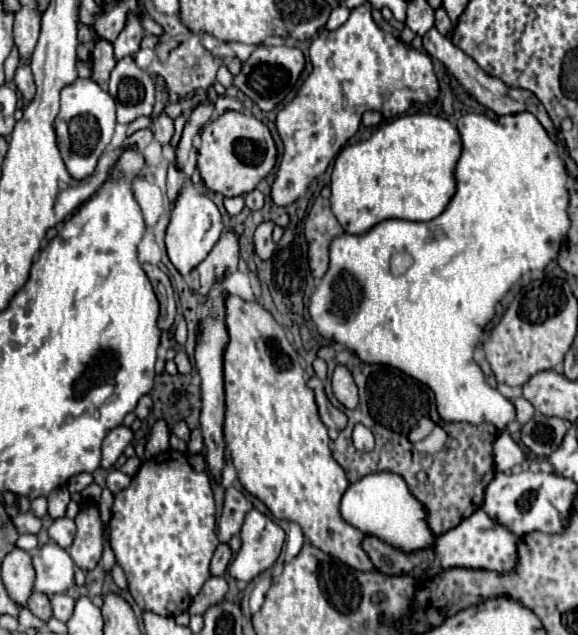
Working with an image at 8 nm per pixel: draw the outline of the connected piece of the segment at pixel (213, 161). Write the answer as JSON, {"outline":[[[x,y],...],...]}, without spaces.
{"outline":[[[225,111],[201,129],[201,147],[197,149],[197,169],[205,187],[225,197],[237,197],[253,191],[257,183],[271,173],[277,161],[277,149],[267,125],[239,111]]]}

